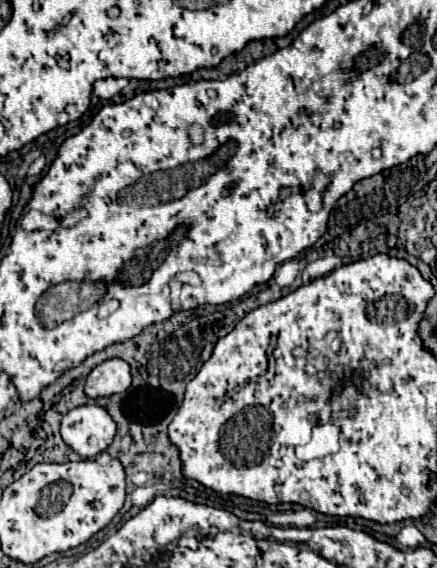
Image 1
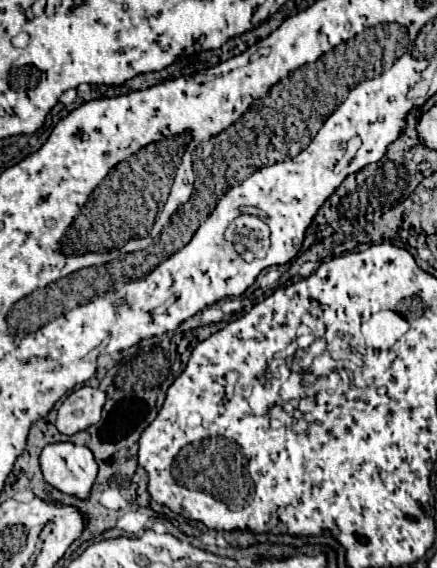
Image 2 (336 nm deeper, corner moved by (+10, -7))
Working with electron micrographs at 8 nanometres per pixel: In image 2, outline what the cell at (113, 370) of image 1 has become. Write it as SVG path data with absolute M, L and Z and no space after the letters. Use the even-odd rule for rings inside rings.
M80 387L74 389L60 405L56 427L64 435L74 435L82 429L88 429L90 425L96 425L100 421L102 407L106 403L106 393L94 387Z

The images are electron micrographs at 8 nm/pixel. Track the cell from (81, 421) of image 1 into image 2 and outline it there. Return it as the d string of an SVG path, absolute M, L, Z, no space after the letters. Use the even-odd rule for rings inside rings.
M62 441L62 443L50 443L42 449L42 455L40 455L40 467L42 467L42 473L44 473L44 479L56 487L58 491L62 493L68 493L68 495L76 495L76 497L82 497L86 499L88 493L90 493L90 487L96 479L96 473L98 473L98 465L94 461L94 455L92 451L86 447L86 445L74 445L70 441Z

